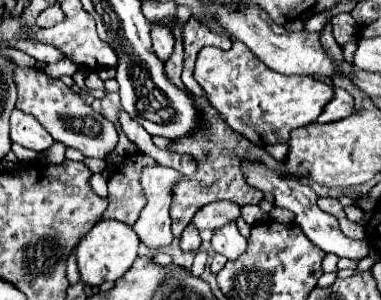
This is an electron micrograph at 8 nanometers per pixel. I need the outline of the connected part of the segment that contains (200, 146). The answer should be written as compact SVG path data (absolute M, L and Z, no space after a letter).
M192 93L192 101L196 103L196 111L200 115L200 127L186 137L174 139L168 147L174 153L192 157L198 165L198 169L192 177L182 177L176 185L172 185L170 219L172 219L174 237L182 235L184 227L192 221L194 213L200 207L204 207L206 203L212 203L218 199L228 199L238 205L250 205L250 203L258 203L262 199L262 191L258 191L256 187L246 183L246 175L242 171L242 161L256 161L256 163L266 165L268 169L272 169L274 173L278 173L282 177L294 177L288 173L284 163L278 163L276 159L272 159L266 153L266 149L260 149L258 145L248 145L248 141L244 141L244 137L236 137L236 133L228 131L228 125L224 125L224 121L220 121L220 115L212 109L212 105L208 105L206 97L196 97Z

